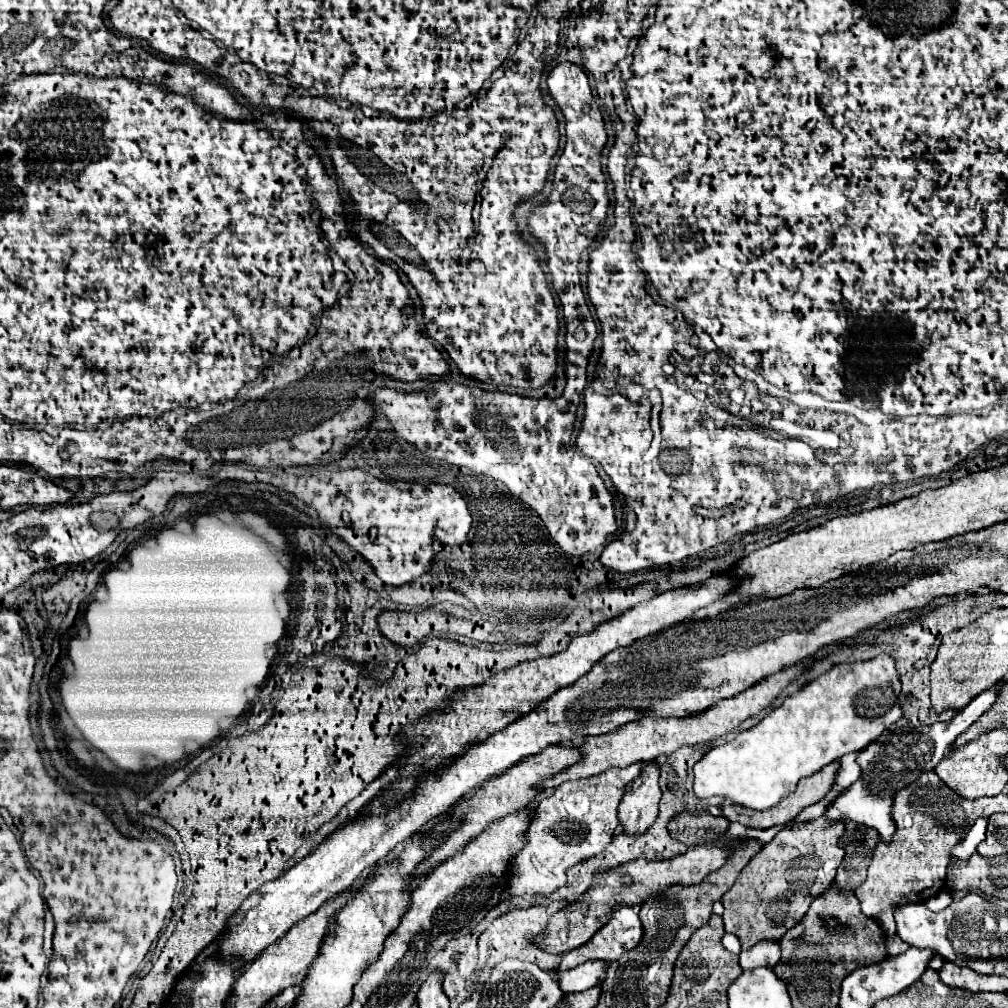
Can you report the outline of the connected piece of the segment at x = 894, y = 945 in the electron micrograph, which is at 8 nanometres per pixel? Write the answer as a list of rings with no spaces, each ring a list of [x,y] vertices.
[[[895,934],[886,938],[886,948],[888,956],[896,956],[905,952],[909,948],[909,945]]]

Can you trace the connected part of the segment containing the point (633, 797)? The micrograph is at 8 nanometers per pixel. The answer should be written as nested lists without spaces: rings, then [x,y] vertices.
[[[642,766],[640,778],[626,786],[626,792],[618,804],[618,820],[628,836],[644,834],[658,816],[660,770],[652,766]]]

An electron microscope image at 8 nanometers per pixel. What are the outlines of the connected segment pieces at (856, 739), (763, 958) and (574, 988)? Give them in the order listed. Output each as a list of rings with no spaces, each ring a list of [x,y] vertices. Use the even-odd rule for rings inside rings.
[[[880,654],[868,662],[854,662],[848,666],[834,666],[830,672],[820,678],[808,682],[802,690],[788,696],[782,706],[772,710],[768,716],[760,720],[760,724],[740,732],[730,742],[712,748],[704,754],[694,766],[694,792],[698,798],[724,796],[734,804],[752,808],[752,810],[768,810],[780,802],[780,798],[788,796],[796,782],[804,776],[812,776],[822,770],[826,764],[842,758],[848,752],[862,750],[870,742],[874,742],[886,728],[890,728],[896,720],[900,720],[900,680],[894,668],[894,660],[890,654]]]
[[[758,942],[756,946],[740,952],[740,966],[744,970],[754,970],[758,966],[772,968],[780,960],[778,942]]]
[[[600,960],[584,962],[568,970],[568,974],[562,974],[558,982],[564,992],[584,992],[602,980],[604,970],[606,970],[606,962],[600,962]]]

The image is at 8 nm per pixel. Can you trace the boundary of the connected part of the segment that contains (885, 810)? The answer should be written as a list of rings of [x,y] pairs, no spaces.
[[[862,780],[854,782],[854,786],[844,788],[834,802],[824,812],[824,818],[828,822],[860,822],[864,826],[872,826],[878,830],[878,834],[884,840],[890,840],[894,834],[892,818],[890,818],[890,806],[892,796],[880,798],[878,794],[872,794],[866,790],[866,784]]]

